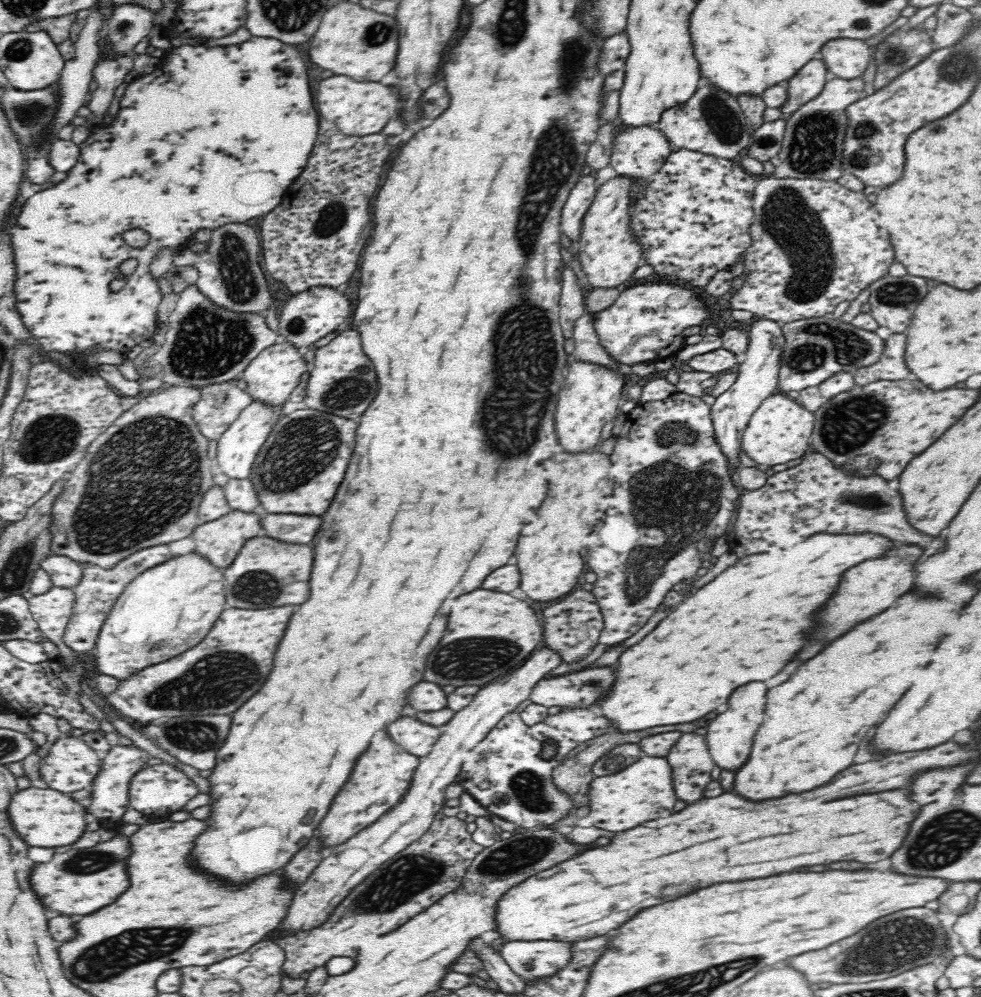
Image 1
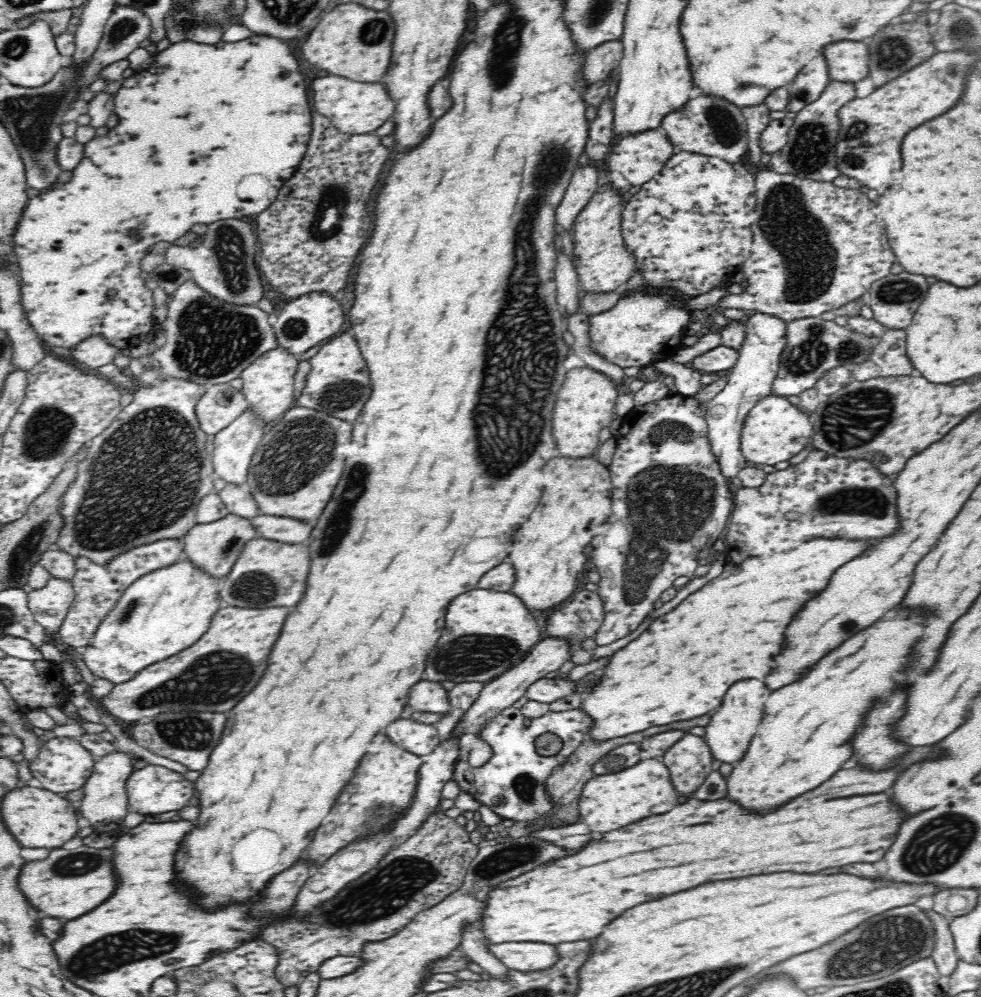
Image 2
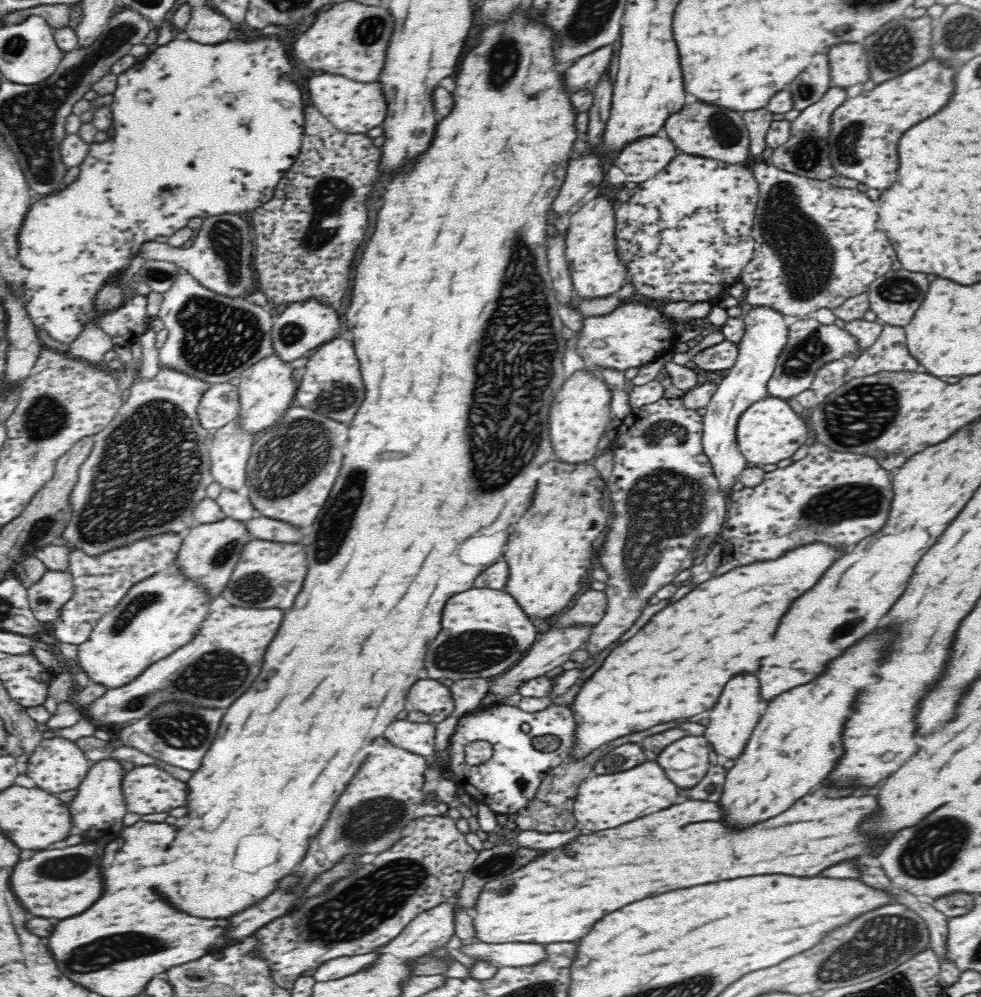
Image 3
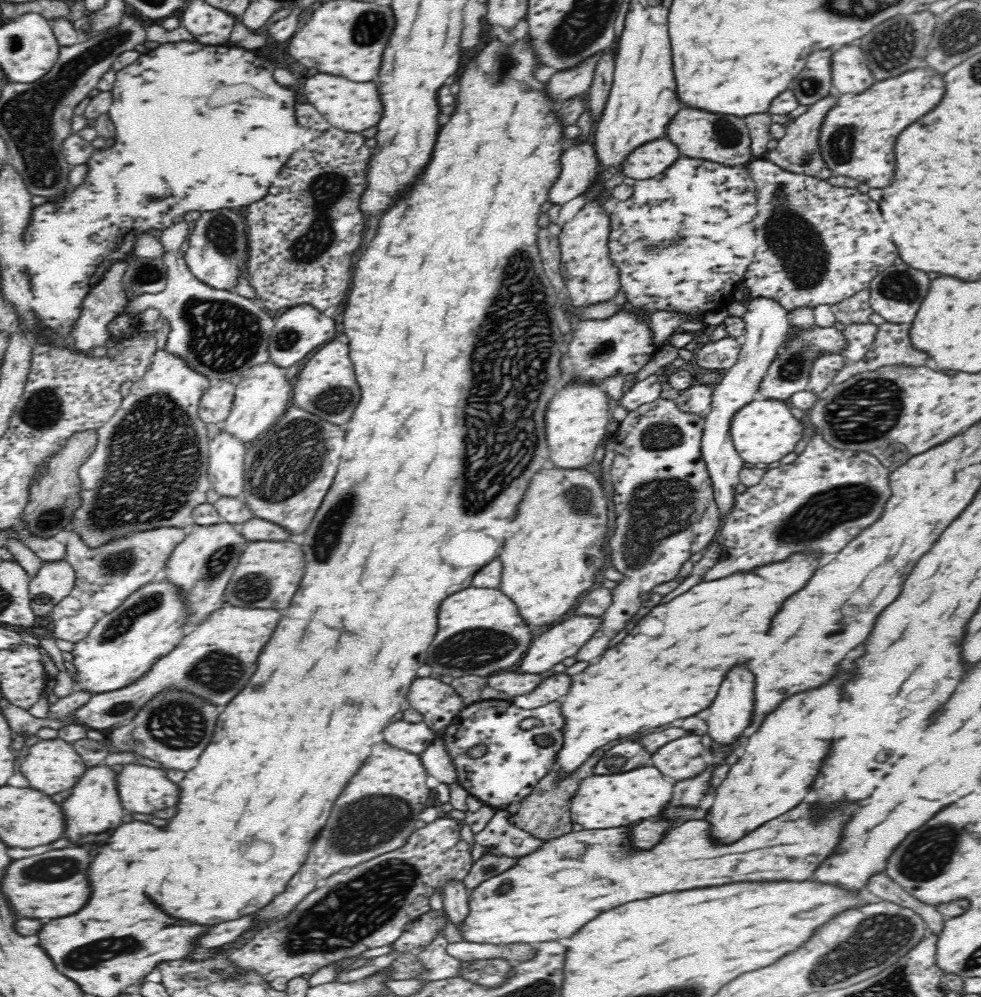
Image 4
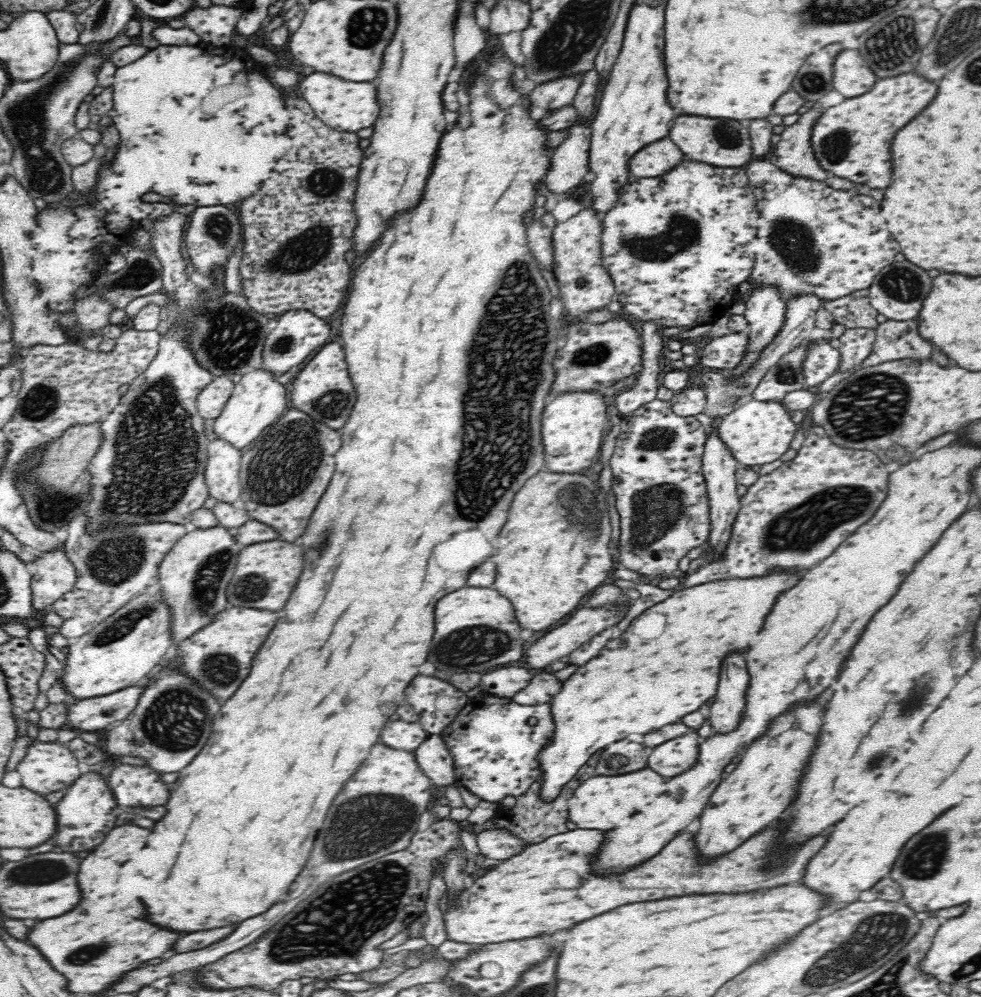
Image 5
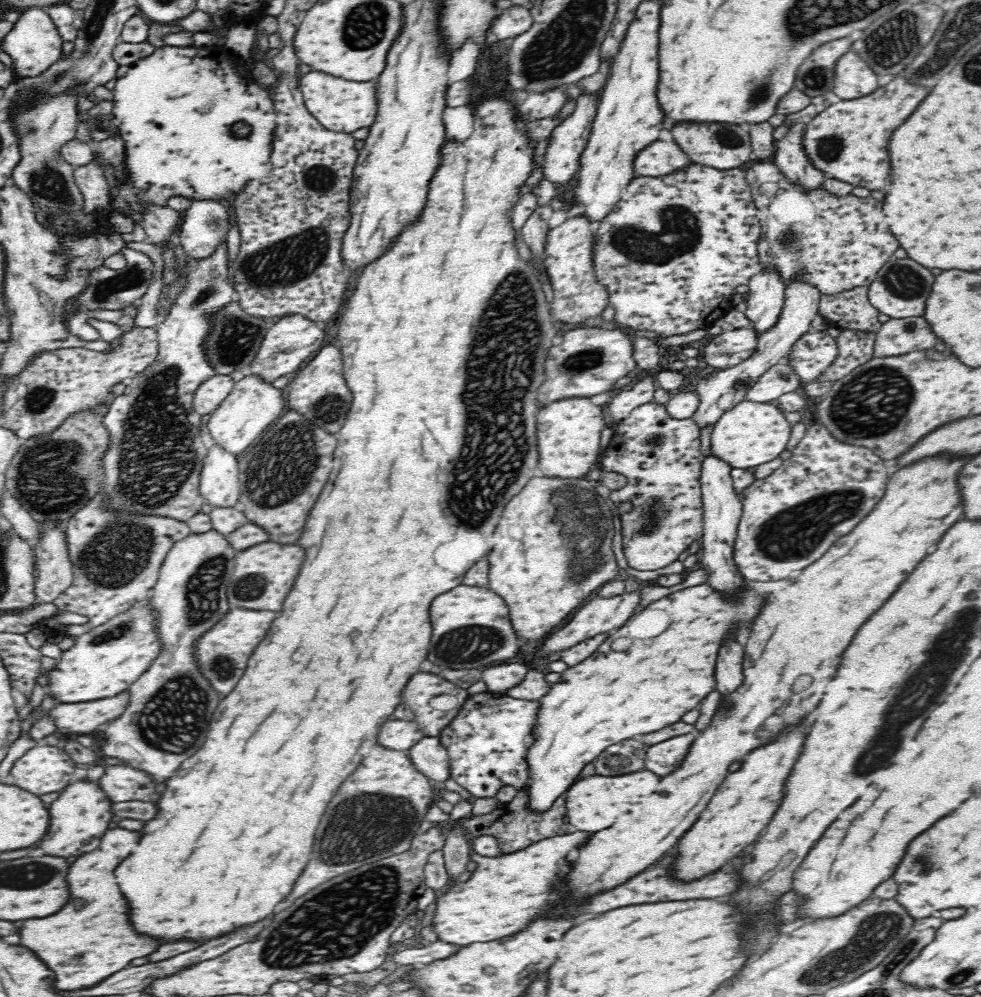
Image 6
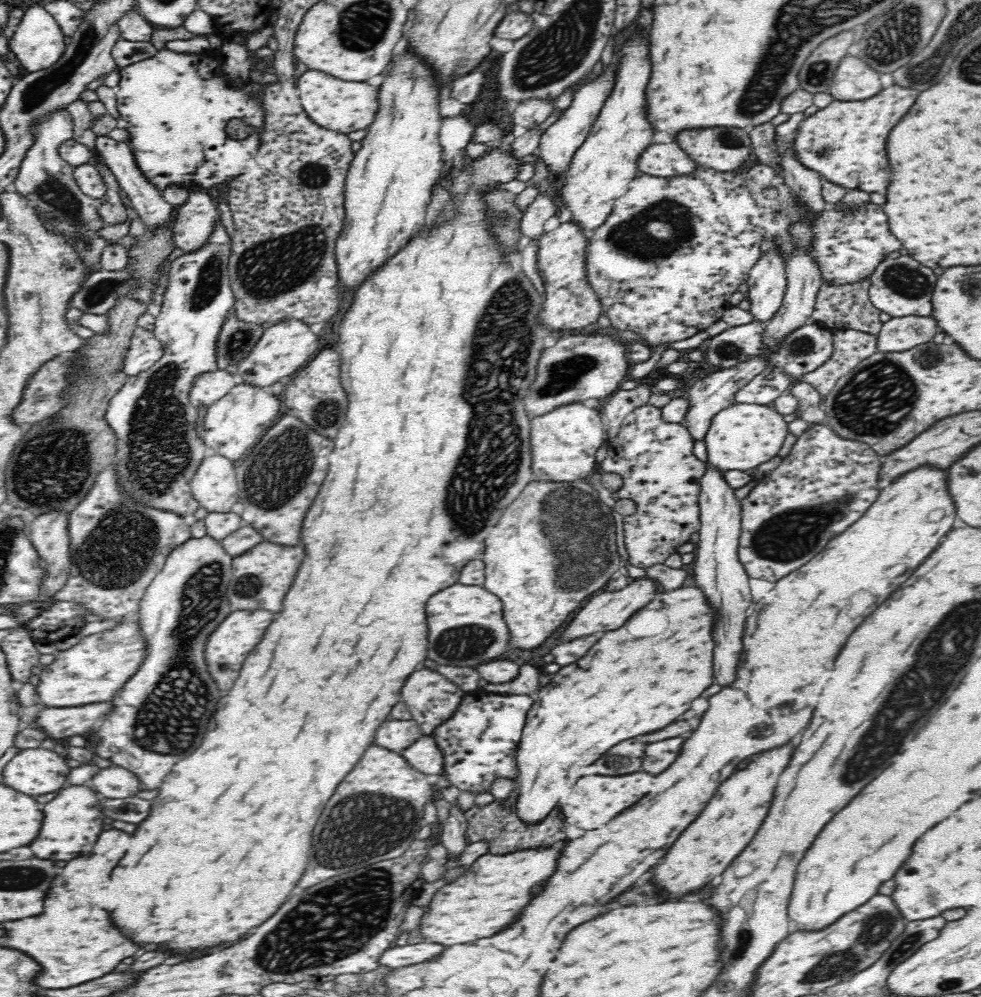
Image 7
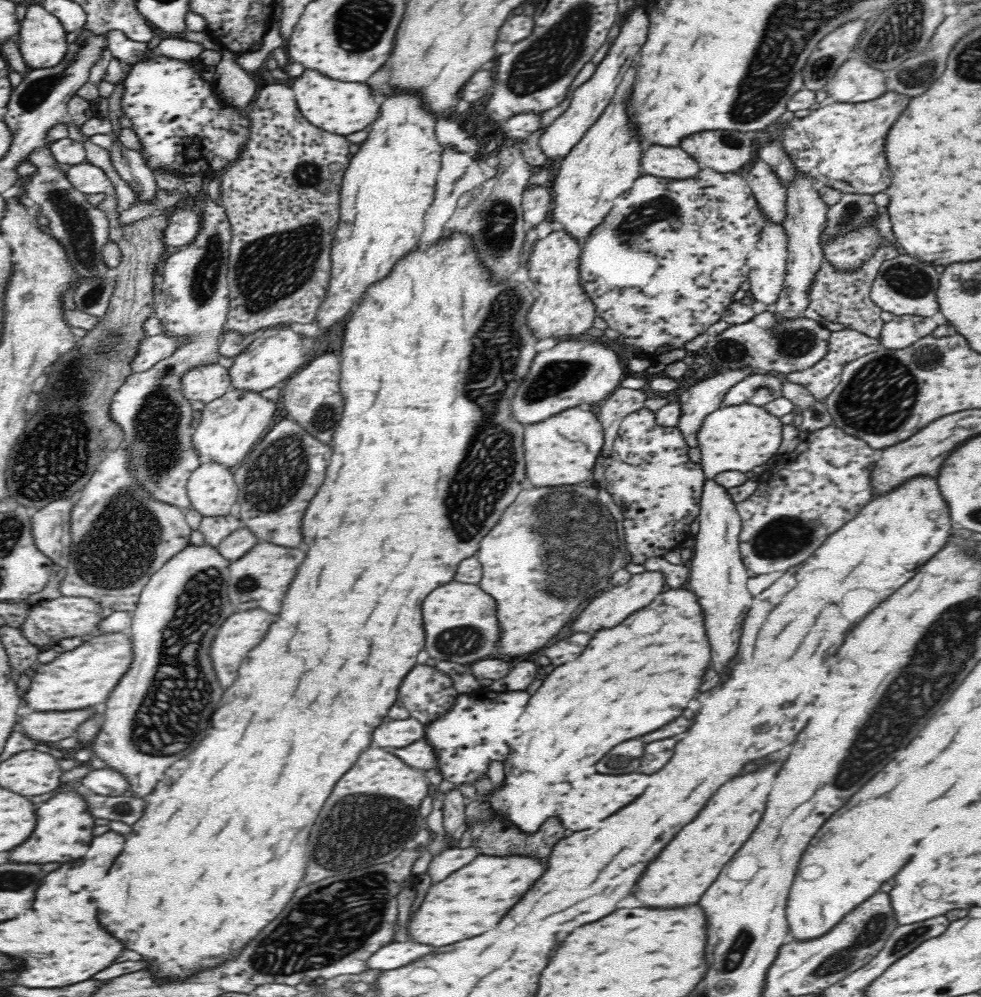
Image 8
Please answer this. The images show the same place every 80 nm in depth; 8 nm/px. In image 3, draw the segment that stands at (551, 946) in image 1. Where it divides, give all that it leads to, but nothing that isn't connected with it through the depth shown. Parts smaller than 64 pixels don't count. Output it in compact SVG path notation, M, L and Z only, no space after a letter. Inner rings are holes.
M480 941L472 946L462 946L461 949L474 960L489 960L502 967L529 967L548 958L546 946L534 942L489 944Z

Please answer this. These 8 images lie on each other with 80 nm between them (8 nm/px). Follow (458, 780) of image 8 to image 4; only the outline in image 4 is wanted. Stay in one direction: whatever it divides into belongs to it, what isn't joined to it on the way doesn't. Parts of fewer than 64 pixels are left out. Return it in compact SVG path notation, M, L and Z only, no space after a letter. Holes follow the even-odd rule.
M482 699L465 706L447 725L442 739L456 767L457 783L484 805L506 810L510 804L523 801L533 792L538 781L555 768L557 754L563 745L565 726L561 700L538 708L522 709L514 702ZM526 718L538 718L542 724L522 730L520 722ZM538 734L554 738L554 744L540 748L534 744L534 736ZM476 744L485 744L488 752L478 760L470 760L466 752Z

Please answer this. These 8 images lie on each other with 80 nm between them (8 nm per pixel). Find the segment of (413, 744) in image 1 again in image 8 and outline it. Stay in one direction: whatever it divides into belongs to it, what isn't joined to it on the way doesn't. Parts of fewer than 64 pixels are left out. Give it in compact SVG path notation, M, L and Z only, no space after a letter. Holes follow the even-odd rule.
M414 717L408 720L390 720L376 728L374 744L382 748L404 748L424 736L424 725Z

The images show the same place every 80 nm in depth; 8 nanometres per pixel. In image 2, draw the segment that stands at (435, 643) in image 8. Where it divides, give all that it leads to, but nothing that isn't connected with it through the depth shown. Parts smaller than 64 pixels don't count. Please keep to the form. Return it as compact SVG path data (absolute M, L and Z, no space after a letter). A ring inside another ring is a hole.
M476 588L450 602L446 628L426 660L426 678L436 682L488 683L503 672L521 664L528 651L540 642L538 621L518 596Z

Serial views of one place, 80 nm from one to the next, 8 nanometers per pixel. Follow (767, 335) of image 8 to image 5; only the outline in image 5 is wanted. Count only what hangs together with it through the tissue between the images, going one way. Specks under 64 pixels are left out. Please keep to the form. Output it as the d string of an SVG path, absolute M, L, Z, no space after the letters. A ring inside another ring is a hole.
M732 333L712 340L697 351L697 362L706 368L727 371L740 364L748 344L747 333ZM817 340L809 348L803 364L806 386L815 391L822 382L838 372L840 361L841 354L834 342Z

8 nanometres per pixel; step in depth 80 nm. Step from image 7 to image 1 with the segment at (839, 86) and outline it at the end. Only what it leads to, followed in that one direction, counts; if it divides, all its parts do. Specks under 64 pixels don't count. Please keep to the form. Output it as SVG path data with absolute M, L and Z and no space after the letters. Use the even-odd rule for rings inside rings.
M838 38L822 48L826 68L837 78L850 80L864 74L872 59L871 49L863 40Z

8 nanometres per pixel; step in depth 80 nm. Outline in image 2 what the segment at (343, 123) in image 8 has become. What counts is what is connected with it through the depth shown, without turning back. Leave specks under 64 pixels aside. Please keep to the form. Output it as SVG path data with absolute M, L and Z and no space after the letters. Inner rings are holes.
M324 76L312 82L312 102L316 112L324 114L340 132L357 135L368 134L380 128L392 114L394 102L390 100L384 84L354 82L344 76Z

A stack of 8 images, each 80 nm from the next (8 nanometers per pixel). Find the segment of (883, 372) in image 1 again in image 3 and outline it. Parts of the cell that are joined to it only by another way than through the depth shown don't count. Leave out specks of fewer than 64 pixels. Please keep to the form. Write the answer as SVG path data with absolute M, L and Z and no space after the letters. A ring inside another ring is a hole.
M883 325L880 336L847 370L845 380L878 374L879 372L916 372L920 370L914 355L906 346L905 327Z

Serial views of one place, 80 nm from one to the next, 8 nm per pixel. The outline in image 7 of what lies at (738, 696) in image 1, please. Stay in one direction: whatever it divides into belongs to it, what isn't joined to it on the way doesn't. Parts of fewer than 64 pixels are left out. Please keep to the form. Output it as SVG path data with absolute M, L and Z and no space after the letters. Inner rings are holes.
M706 462L704 476L700 476L699 515L701 526L699 542L694 550L694 574L697 586L706 592L708 602L718 610L718 622L714 628L714 676L716 684L730 686L736 680L736 668L742 654L742 630L746 622L746 610L752 602L746 569L738 559L741 532L741 502L736 499L734 489L726 482L724 470Z

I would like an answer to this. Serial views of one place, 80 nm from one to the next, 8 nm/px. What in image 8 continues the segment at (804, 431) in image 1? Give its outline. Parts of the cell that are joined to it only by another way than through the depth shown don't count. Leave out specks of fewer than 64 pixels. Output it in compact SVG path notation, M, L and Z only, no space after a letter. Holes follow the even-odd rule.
M754 404L722 407L709 415L697 434L698 446L702 453L701 465L706 478L715 478L720 472L726 471L746 473L756 466L766 464L771 457L778 456L785 426L780 417Z

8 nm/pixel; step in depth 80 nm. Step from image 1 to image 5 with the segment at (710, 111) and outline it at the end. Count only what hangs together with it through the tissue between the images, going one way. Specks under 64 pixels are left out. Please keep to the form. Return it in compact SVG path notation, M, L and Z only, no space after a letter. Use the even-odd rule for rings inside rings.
M678 116L670 128L670 138L678 148L692 160L702 160L706 164L722 168L738 168L756 157L751 147L751 138L745 122L728 118L706 118L706 116Z

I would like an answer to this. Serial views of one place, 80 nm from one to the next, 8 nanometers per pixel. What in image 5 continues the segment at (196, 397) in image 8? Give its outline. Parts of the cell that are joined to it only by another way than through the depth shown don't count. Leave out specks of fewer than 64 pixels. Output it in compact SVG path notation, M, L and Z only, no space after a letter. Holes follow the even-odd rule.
M219 376L202 389L197 398L197 408L204 421L218 420L222 416L228 400L232 397L234 386L229 377Z

